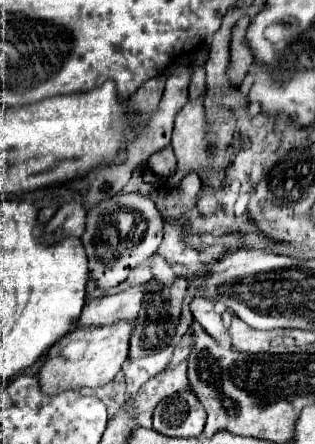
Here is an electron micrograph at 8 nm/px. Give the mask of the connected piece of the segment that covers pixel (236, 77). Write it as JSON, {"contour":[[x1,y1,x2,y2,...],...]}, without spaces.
{"contour":[[242,18,242,20,238,20,238,24,234,26,234,32,232,32,232,44,230,44,232,64,230,64,228,76,230,76,230,80,232,80,234,86,240,86,242,84,244,74,248,72,248,66,254,60,254,54,252,54,248,42,246,42,248,24,250,24,250,20,248,18]]}

